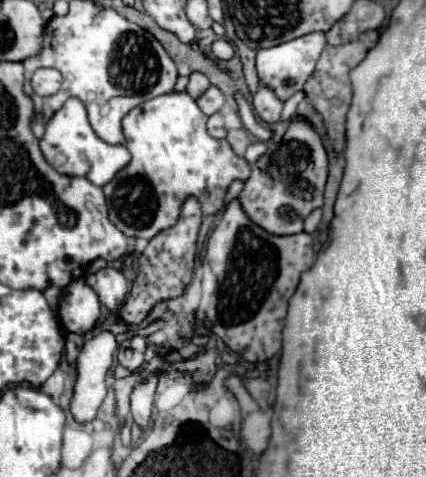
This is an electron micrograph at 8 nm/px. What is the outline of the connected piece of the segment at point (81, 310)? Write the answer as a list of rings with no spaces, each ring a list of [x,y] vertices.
[[[78,278],[64,288],[58,302],[58,314],[66,332],[86,334],[100,320],[100,300],[96,292]]]

